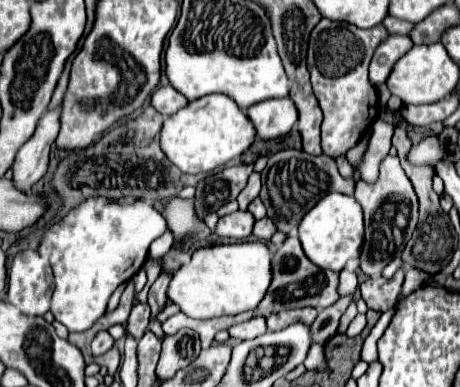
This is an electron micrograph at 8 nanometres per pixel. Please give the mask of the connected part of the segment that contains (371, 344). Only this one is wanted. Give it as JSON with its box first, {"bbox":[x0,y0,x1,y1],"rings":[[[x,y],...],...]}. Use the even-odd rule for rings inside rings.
{"bbox":[361,309,393,361],"rings":[[[389,309],[387,313],[383,313],[383,315],[379,317],[377,325],[375,325],[375,327],[371,329],[371,333],[367,335],[367,339],[365,339],[365,343],[363,343],[363,351],[361,351],[361,359],[363,359],[363,361],[375,361],[375,359],[377,359],[377,341],[381,339],[383,331],[387,329],[391,317],[393,317],[393,309]]]}

